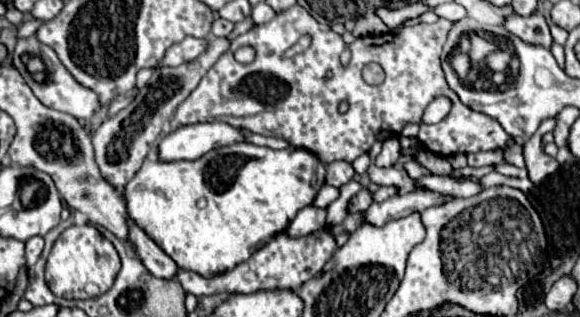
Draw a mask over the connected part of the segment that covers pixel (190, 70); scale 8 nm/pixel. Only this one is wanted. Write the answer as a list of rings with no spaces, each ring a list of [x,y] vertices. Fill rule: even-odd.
[[[213,37],[207,43],[207,49],[193,61],[189,63],[181,63],[179,67],[163,67],[163,69],[155,69],[149,83],[137,91],[135,101],[119,111],[115,117],[107,119],[93,135],[93,147],[95,147],[95,159],[101,171],[101,177],[115,185],[115,187],[123,187],[141,167],[143,159],[147,157],[151,143],[157,141],[157,137],[161,135],[165,123],[169,123],[169,119],[173,117],[175,109],[179,103],[183,103],[189,93],[199,85],[199,81],[203,79],[203,75],[215,65],[215,61],[229,51],[229,39],[227,37]]]

